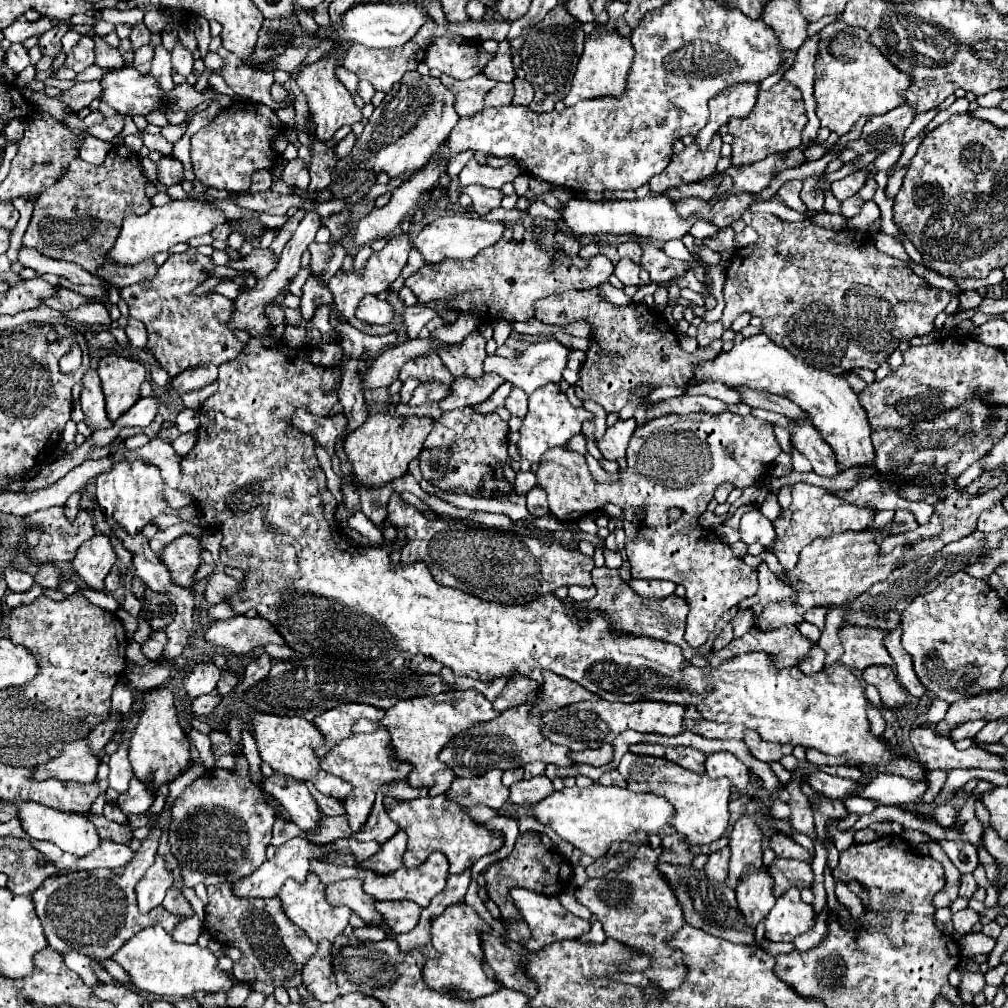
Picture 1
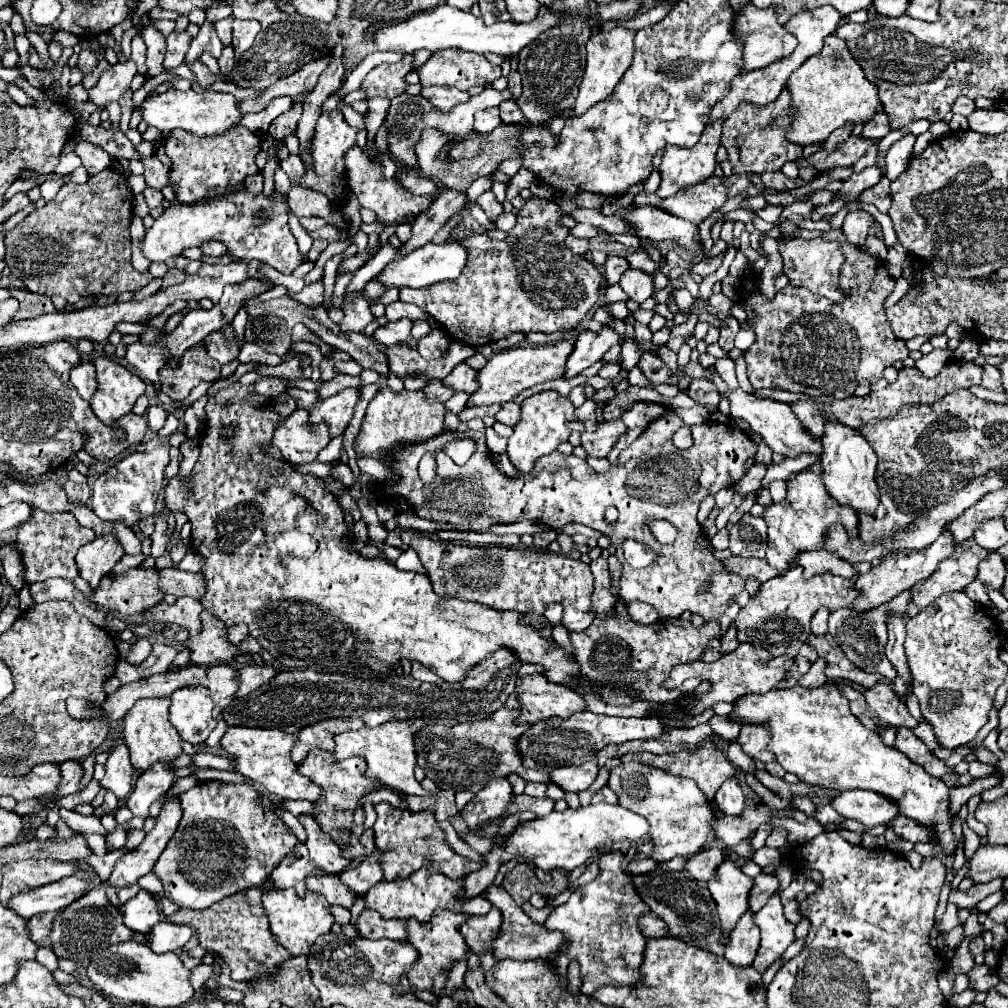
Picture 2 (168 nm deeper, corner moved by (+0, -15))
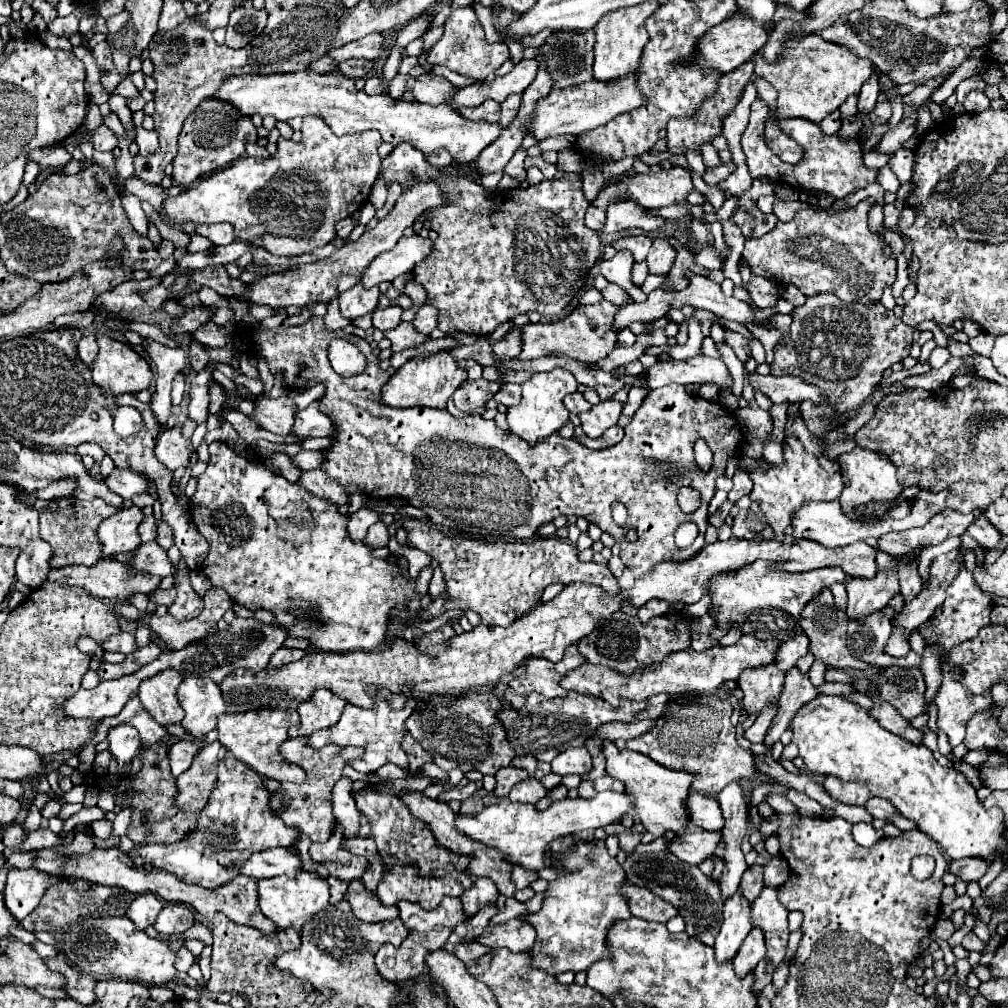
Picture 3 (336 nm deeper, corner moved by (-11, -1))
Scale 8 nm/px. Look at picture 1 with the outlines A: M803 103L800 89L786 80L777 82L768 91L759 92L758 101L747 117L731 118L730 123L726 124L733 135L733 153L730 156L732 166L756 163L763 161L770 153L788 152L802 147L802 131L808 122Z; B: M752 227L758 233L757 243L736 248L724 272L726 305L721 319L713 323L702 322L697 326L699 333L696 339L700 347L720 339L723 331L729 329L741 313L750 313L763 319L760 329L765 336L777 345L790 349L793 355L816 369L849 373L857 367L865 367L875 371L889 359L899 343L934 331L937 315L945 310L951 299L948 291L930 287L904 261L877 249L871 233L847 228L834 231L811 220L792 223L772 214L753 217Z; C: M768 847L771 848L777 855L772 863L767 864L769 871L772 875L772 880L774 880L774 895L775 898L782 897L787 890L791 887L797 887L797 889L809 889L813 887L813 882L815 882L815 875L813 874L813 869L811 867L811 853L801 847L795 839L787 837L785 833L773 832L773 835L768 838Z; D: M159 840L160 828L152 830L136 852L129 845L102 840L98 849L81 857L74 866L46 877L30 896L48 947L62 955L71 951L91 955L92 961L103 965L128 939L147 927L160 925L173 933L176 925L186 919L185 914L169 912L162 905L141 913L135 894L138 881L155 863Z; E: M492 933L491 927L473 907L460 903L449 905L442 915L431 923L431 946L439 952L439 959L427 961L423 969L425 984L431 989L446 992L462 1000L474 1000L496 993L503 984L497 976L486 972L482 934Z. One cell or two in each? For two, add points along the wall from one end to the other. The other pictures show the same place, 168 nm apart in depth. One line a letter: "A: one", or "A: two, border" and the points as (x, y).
A: one
B: one
C: two, border (777, 858), (796, 858), (809, 862)
D: two, border (136, 852), (133, 858), (120, 866), (112, 868), (96, 867), (80, 871), (57, 873)
E: one

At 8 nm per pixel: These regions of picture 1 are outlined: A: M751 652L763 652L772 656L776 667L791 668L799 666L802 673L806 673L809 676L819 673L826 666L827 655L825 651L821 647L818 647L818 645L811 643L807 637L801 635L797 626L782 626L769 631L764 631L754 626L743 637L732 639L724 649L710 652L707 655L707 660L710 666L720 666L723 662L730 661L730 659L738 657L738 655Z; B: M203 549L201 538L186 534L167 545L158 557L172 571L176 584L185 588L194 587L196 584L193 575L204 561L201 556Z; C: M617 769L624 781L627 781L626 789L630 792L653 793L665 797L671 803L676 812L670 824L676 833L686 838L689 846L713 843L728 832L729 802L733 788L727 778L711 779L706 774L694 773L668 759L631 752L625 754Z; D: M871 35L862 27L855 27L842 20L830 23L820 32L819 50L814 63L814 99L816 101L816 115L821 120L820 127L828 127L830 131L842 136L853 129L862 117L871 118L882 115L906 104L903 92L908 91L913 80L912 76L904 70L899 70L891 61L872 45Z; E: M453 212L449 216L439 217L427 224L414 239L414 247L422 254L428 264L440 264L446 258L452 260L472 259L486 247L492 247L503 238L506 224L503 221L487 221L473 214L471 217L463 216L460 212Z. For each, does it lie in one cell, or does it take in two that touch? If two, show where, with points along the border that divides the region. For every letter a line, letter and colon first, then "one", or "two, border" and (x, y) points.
A: two, border (814, 644), (806, 655), (798, 665)
B: one
C: one
D: one
E: one

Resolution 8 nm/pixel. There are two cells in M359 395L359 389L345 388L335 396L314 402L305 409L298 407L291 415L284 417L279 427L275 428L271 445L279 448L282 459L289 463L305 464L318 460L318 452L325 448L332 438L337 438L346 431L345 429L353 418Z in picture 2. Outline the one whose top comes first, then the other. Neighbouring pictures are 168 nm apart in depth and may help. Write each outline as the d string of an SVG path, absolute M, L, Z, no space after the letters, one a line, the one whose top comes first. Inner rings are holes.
M345 388L335 396L314 402L304 410L309 413L310 423L313 425L327 424L330 438L337 438L344 434L351 422L359 395L359 389Z
M298 407L291 415L283 418L275 428L271 445L279 448L282 459L289 463L314 462L317 454L332 440L327 424L313 425L309 413Z

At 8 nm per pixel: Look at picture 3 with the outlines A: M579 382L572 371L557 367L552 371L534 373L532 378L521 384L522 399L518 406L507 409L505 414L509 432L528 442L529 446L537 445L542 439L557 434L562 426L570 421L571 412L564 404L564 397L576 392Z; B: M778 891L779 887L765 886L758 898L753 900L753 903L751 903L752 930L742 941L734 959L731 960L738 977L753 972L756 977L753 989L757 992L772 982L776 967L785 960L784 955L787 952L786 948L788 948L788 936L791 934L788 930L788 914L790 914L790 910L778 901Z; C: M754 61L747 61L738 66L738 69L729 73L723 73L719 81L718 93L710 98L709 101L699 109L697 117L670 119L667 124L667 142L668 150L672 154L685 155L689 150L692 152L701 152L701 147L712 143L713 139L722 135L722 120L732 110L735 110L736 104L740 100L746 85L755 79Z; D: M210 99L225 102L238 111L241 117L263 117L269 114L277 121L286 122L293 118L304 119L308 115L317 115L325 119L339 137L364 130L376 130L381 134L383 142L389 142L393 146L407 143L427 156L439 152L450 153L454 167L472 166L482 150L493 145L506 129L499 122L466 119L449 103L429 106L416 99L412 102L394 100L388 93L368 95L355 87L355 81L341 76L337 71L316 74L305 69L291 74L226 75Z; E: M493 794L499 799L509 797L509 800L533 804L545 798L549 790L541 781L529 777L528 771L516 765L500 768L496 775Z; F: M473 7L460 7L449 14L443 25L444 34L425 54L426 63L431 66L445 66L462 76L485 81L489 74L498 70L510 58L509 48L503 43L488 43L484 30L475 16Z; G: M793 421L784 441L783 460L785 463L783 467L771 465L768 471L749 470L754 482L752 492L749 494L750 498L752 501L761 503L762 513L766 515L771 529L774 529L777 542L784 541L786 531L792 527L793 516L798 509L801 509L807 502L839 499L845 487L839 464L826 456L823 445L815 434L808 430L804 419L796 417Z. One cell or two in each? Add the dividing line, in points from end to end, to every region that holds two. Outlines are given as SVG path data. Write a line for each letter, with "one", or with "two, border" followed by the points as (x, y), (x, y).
A: one
B: two, border (753, 927), (758, 927), (763, 933), (766, 949), (754, 966), (753, 971)
C: one
D: one
E: two, border (529, 777), (521, 779), (509, 791), (509, 796)
F: one
G: one

